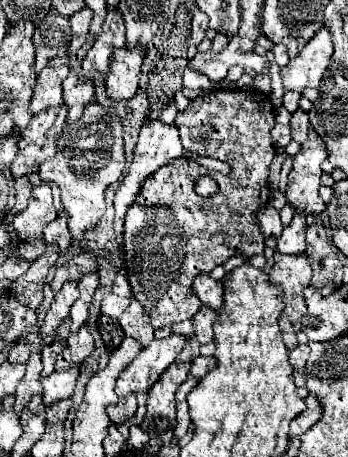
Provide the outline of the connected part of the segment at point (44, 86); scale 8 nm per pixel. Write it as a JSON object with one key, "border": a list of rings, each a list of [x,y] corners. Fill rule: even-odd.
{"border":[[[55,57],[41,69],[35,83],[35,93],[31,99],[31,111],[39,113],[45,107],[63,105],[61,83],[69,75],[69,57]]]}

